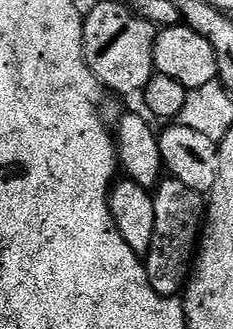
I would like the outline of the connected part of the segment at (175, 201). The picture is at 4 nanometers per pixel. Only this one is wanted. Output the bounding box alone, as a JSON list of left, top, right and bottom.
[144,178,208,297]

